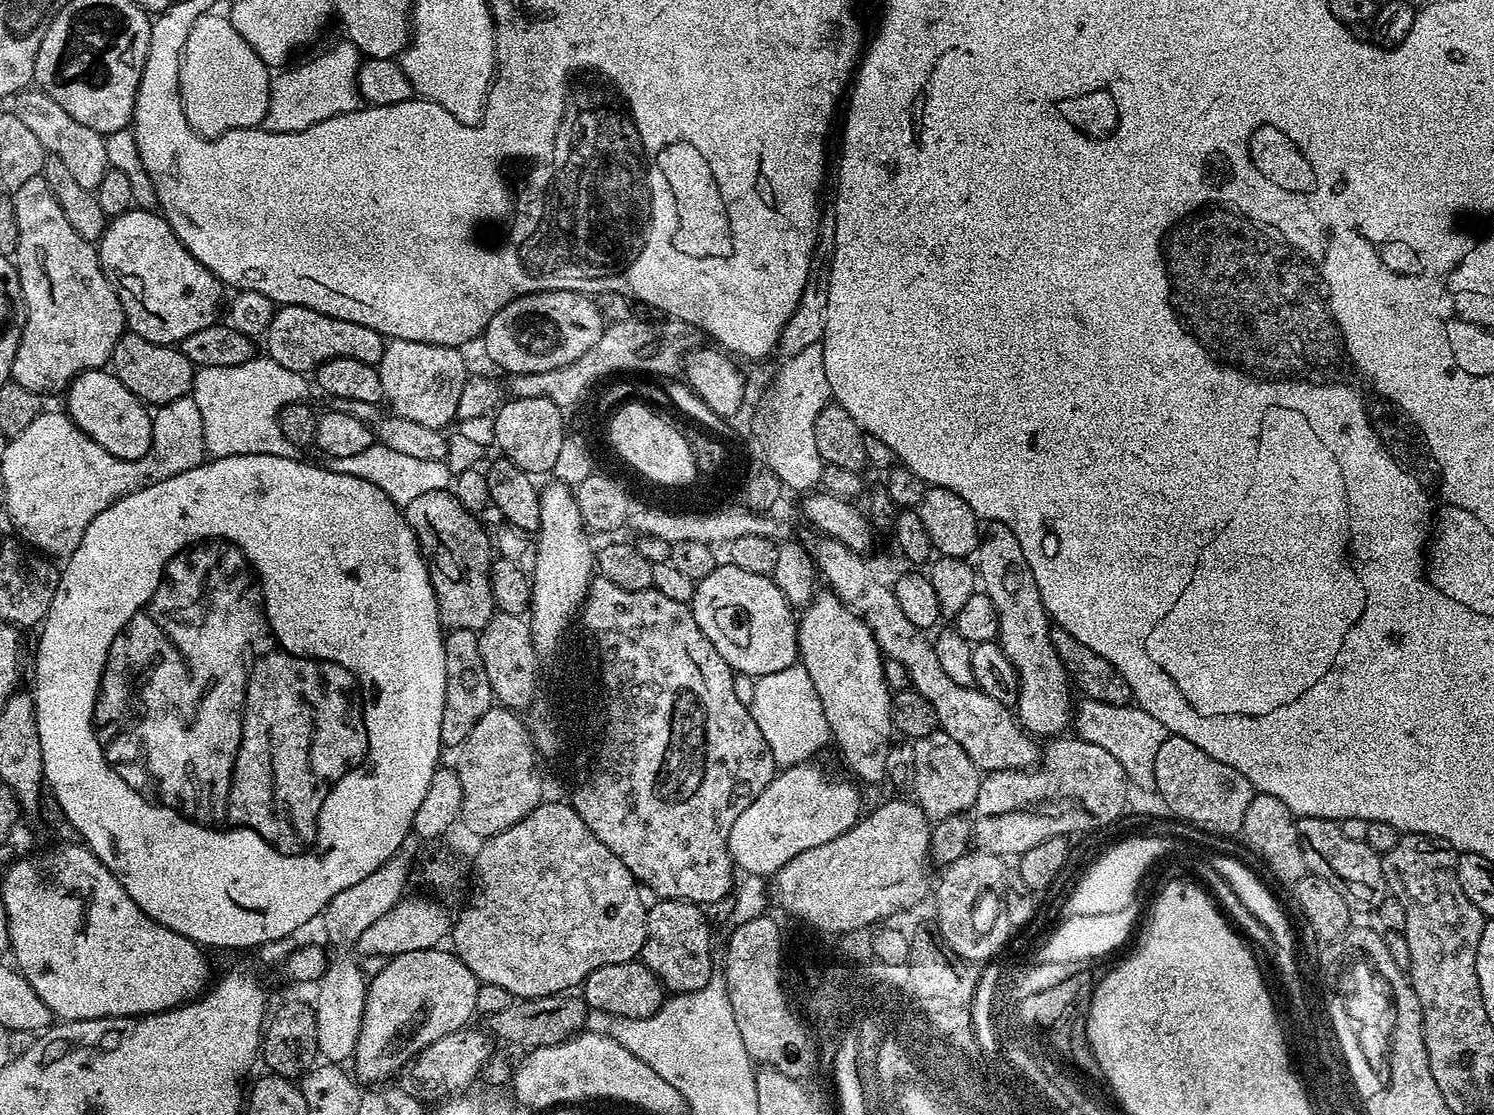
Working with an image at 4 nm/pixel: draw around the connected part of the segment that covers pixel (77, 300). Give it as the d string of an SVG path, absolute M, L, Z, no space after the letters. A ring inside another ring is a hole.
M43 174L18 186L10 199L18 218L14 263L22 282L26 306L26 322L14 354L12 380L31 392L63 393L81 372L95 372L111 361L114 346L126 331L124 307L108 273L100 264L97 245L82 238L82 234L66 222L66 214L62 214L62 206L58 206L58 198L54 198L54 190L50 190L50 182L46 182Z

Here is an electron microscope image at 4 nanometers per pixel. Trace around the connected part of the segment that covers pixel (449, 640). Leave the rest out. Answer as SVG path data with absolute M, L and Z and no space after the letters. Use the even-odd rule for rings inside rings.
M451 629L445 635L444 649L446 650L446 702L442 710L442 730L440 731L440 742L445 749L459 749L462 742L466 742L470 730L474 730L478 718L486 714L494 706L494 697L490 690L490 682L486 679L486 666L482 666L482 650L480 649L480 637L470 630Z

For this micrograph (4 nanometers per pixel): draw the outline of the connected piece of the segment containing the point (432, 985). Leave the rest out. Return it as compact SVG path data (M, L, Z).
M434 947L424 950L415 950L410 953L398 954L391 957L387 961L388 964L376 977L369 979L367 981L367 992L365 994L365 1006L364 1013L361 1016L360 1029L358 1030L356 1048L352 1052L350 1059L351 1066L356 1067L356 1074L354 1073L355 1079L362 1082L365 1080L368 1086L376 1086L381 1082L386 1082L382 1080L388 1080L397 1075L403 1069L405 1064L408 1064L412 1059L418 1055L422 1050L426 1050L426 1046L430 1046L430 1042L438 1042L438 1038L446 1038L446 1034L451 1032L457 1032L459 1028L465 1027L469 1023L468 1020L471 1016L475 1017L477 1015L476 1003L478 1002L478 986L480 981L476 979L475 974L471 972L465 964L462 963L459 956L453 954L451 951L443 952L443 947Z

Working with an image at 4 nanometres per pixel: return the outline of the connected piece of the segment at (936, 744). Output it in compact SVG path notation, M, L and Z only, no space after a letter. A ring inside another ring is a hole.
M941 730L917 739L911 746L912 784L916 787L914 800L928 819L937 822L967 813L978 798L982 772L967 756L966 751Z

